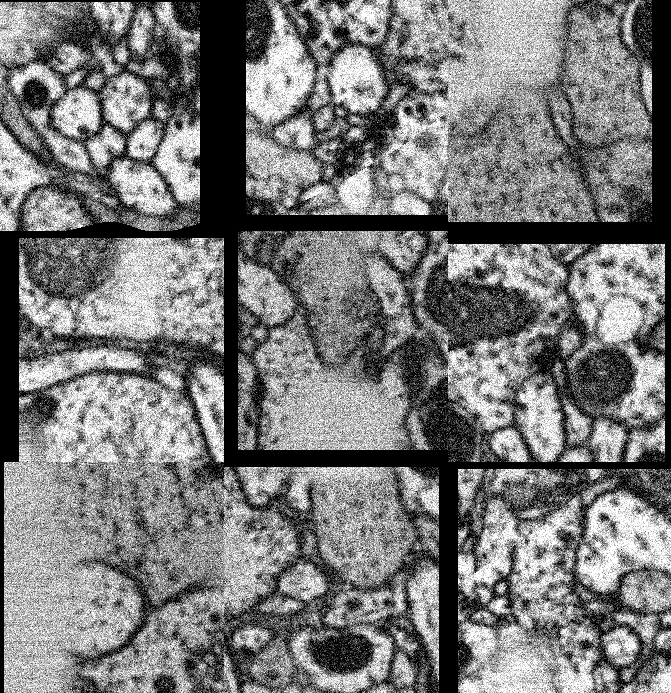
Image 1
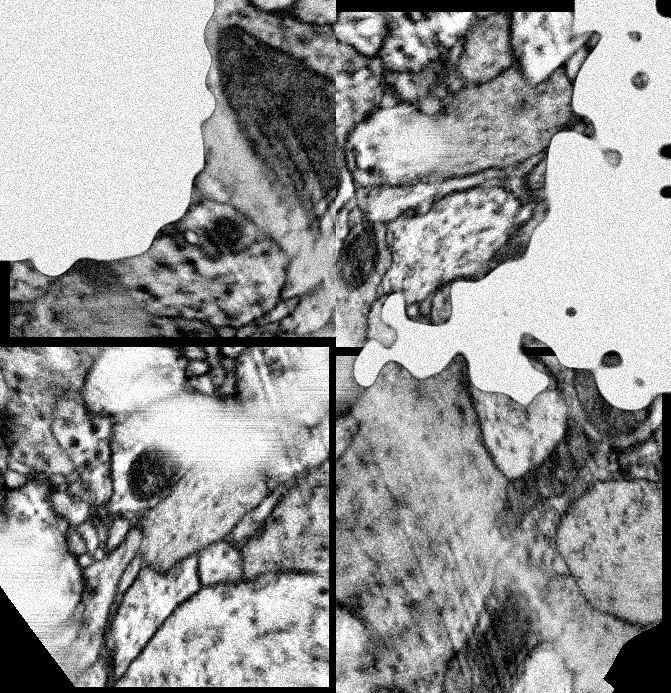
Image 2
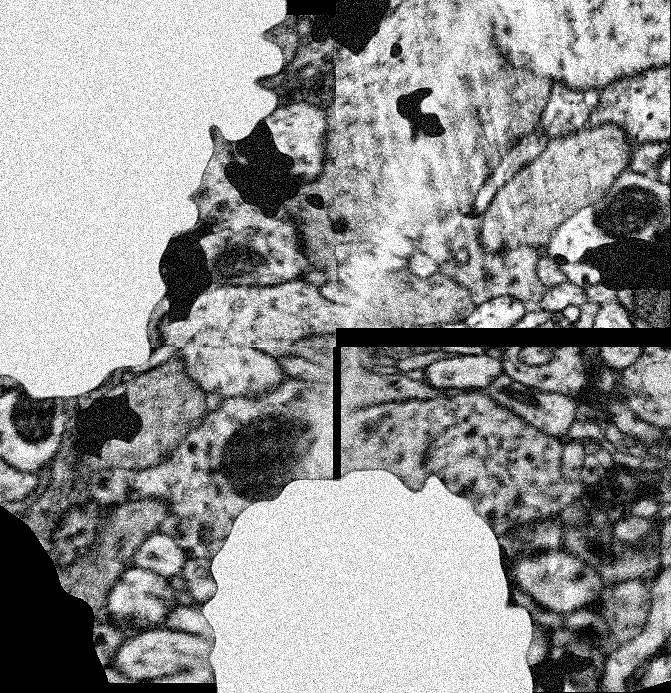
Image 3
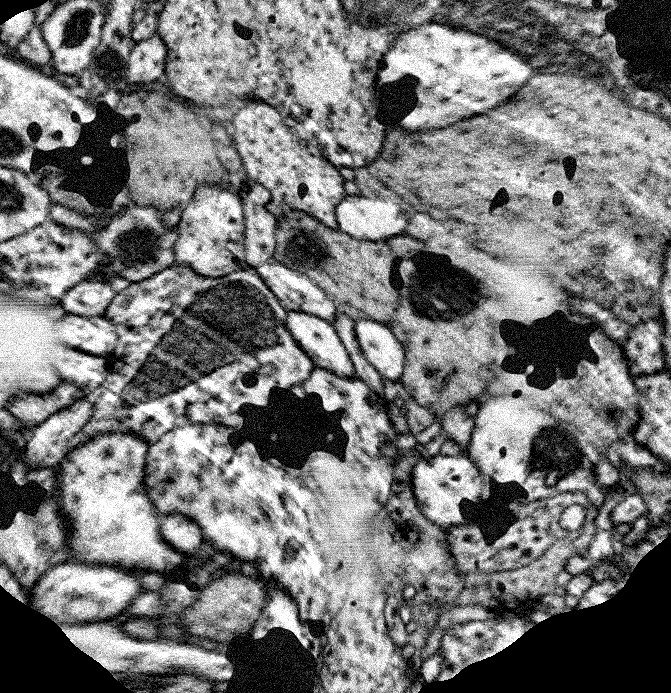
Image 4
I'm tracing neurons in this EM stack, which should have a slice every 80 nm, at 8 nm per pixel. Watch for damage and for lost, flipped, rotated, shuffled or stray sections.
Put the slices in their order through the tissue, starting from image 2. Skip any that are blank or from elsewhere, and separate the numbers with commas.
2, 4, 1, 3

